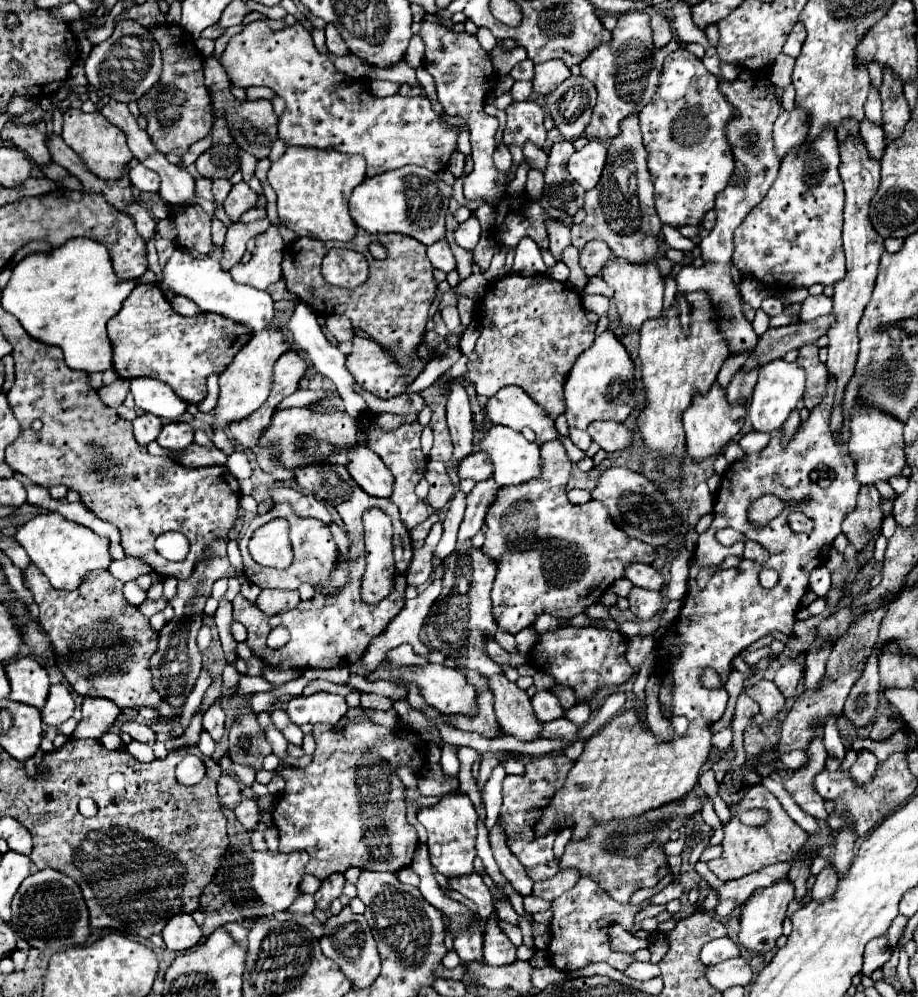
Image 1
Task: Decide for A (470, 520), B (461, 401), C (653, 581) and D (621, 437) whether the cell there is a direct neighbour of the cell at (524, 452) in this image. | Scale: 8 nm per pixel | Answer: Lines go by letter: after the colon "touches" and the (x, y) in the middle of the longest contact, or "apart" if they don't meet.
A: touches (496, 482)
B: touches (474, 442)
C: apart
D: apart

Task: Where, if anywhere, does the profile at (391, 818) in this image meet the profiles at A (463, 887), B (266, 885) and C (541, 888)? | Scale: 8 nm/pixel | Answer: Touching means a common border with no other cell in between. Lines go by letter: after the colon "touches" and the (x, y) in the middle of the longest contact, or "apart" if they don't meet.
A: apart
B: touches (298, 850)
C: apart

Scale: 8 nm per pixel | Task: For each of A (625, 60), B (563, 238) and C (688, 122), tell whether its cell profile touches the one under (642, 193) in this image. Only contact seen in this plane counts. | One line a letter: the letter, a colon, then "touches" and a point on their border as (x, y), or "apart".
A: touches (621, 121)
B: touches (570, 234)
C: touches (648, 169)

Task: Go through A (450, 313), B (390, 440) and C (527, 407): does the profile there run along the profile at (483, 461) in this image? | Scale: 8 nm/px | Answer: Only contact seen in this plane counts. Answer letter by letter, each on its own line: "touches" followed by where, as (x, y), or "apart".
A: apart
B: apart
C: apart

